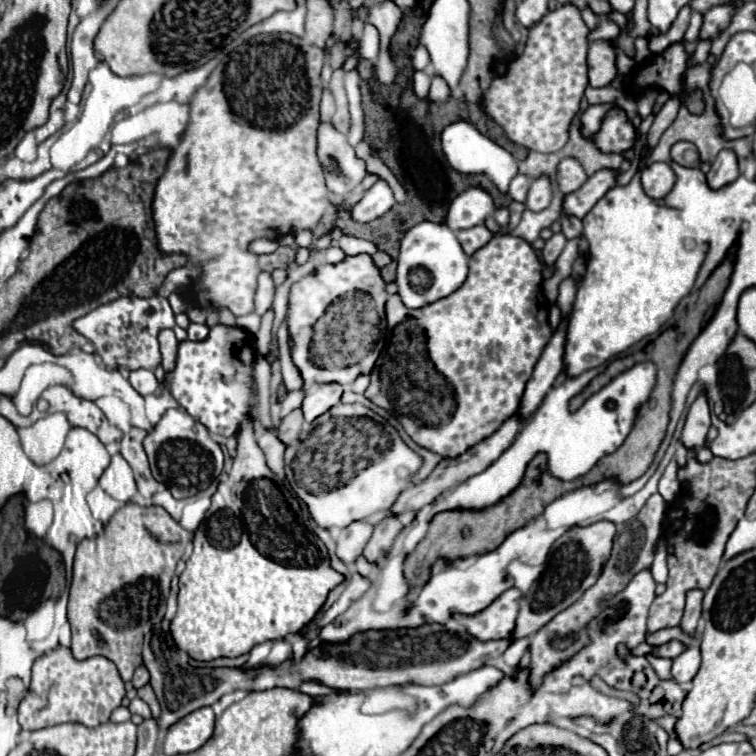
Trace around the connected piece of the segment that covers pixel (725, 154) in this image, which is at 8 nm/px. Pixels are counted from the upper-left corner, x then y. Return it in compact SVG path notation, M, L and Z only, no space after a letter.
M721 150L711 164L711 170L707 172L707 182L711 188L721 188L721 186L733 182L737 176L739 176L739 166L737 166L735 152Z

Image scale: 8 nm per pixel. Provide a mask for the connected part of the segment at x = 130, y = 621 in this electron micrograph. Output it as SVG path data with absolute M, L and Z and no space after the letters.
M121 502L121 506L115 510L109 524L105 526L105 532L95 538L93 548L89 548L87 540L78 544L67 606L67 618L73 632L71 642L73 656L77 660L103 656L117 666L117 672L125 682L131 680L135 668L141 666L143 636L147 630L151 630L151 596L159 596L159 600L164 600L162 603L165 604L177 562L181 560L186 547L192 542L192 535L183 530L179 522L175 521L164 508L126 503L128 502Z

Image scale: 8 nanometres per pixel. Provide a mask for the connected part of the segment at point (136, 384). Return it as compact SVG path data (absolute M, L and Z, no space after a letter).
M143 368L133 370L129 374L129 382L141 396L149 396L149 394L157 392L157 380L155 380L155 374L151 370L143 370Z

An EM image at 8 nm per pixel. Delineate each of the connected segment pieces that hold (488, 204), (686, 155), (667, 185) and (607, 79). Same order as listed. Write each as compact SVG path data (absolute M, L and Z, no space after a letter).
M467 188L463 194L459 194L447 212L447 226L453 232L467 230L479 224L485 224L485 220L495 212L493 198L481 190L481 188Z
M677 142L671 148L671 158L673 158L673 162L677 162L681 166L691 166L691 168L701 164L697 148L693 144L689 144L689 142Z
M655 162L647 168L643 168L641 184L643 184L643 190L647 196L651 196L653 200L661 200L671 192L671 188L675 184L675 172L671 170L671 166L667 162Z
M591 42L587 52L587 66L589 66L589 86L601 88L611 84L611 80L617 76L615 68L615 48L611 42Z

